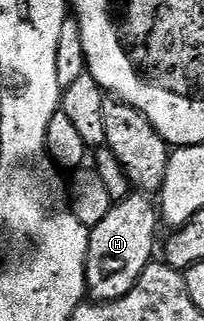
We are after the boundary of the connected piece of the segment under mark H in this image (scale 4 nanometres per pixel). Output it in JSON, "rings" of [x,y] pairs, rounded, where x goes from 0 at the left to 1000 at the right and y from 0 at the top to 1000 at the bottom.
{"rings":[[[652,598],[618,623],[554,636],[539,664],[505,679],[500,698],[446,707],[431,732],[422,903],[471,941],[554,941],[583,928],[613,928],[667,894],[696,847],[755,804],[745,776],[765,766],[765,692],[775,704],[770,632],[701,598]]]}

